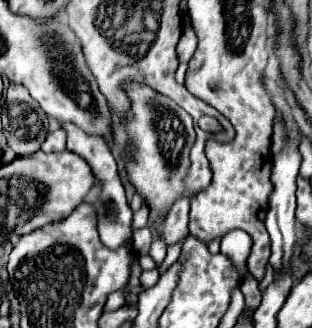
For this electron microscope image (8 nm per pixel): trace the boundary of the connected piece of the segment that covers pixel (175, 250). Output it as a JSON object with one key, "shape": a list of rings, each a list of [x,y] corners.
{"shape":[[[182,238],[182,240],[178,240],[176,244],[170,244],[168,254],[166,254],[166,260],[164,260],[164,262],[162,262],[162,266],[160,266],[160,272],[164,272],[168,266],[172,266],[172,264],[178,260],[180,250],[182,250],[182,242],[184,242],[184,238]]]}

